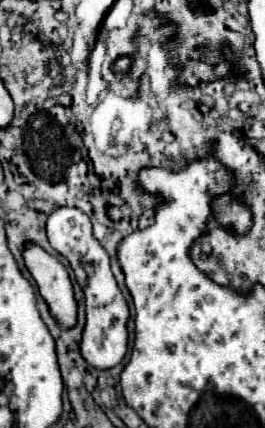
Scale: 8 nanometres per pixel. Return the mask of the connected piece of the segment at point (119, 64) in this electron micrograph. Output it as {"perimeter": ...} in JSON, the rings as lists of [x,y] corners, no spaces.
{"perimeter":[[[121,55],[113,61],[113,73],[127,75],[131,71],[131,65],[133,65],[133,57],[131,55]]]}

